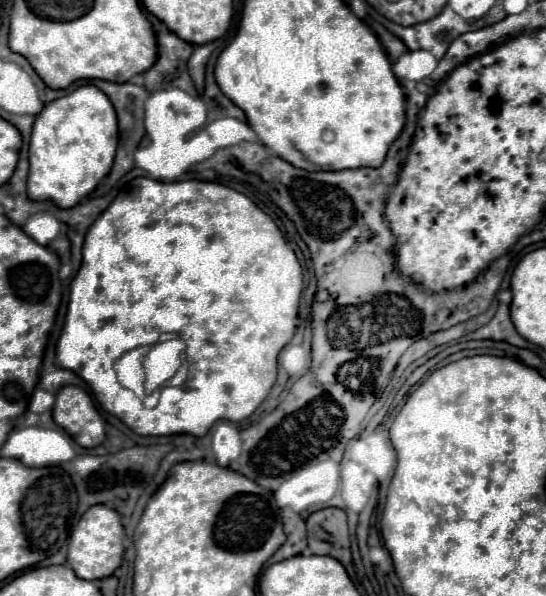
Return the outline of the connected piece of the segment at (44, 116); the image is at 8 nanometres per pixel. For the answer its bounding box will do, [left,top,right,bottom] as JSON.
[28,85,118,209]

